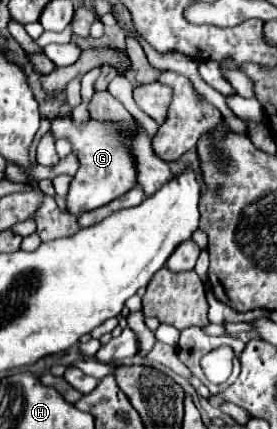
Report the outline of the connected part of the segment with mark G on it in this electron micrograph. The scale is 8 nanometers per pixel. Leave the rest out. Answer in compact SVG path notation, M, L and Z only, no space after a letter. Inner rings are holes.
M70 116L52 120L52 134L56 138L62 138L62 136L70 138L72 152L80 160L80 170L70 182L70 188L66 194L66 210L70 214L78 216L82 212L96 210L136 186L134 158L130 156L130 148L126 148L126 132L128 132L126 124L118 124L114 128L110 124L98 124L98 120L88 120L84 126L76 126Z

